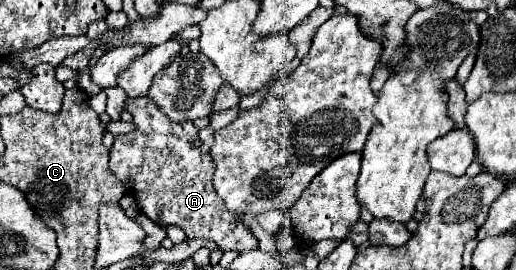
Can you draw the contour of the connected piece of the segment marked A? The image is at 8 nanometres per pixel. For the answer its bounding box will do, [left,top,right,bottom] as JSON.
[109,97,257,253]

